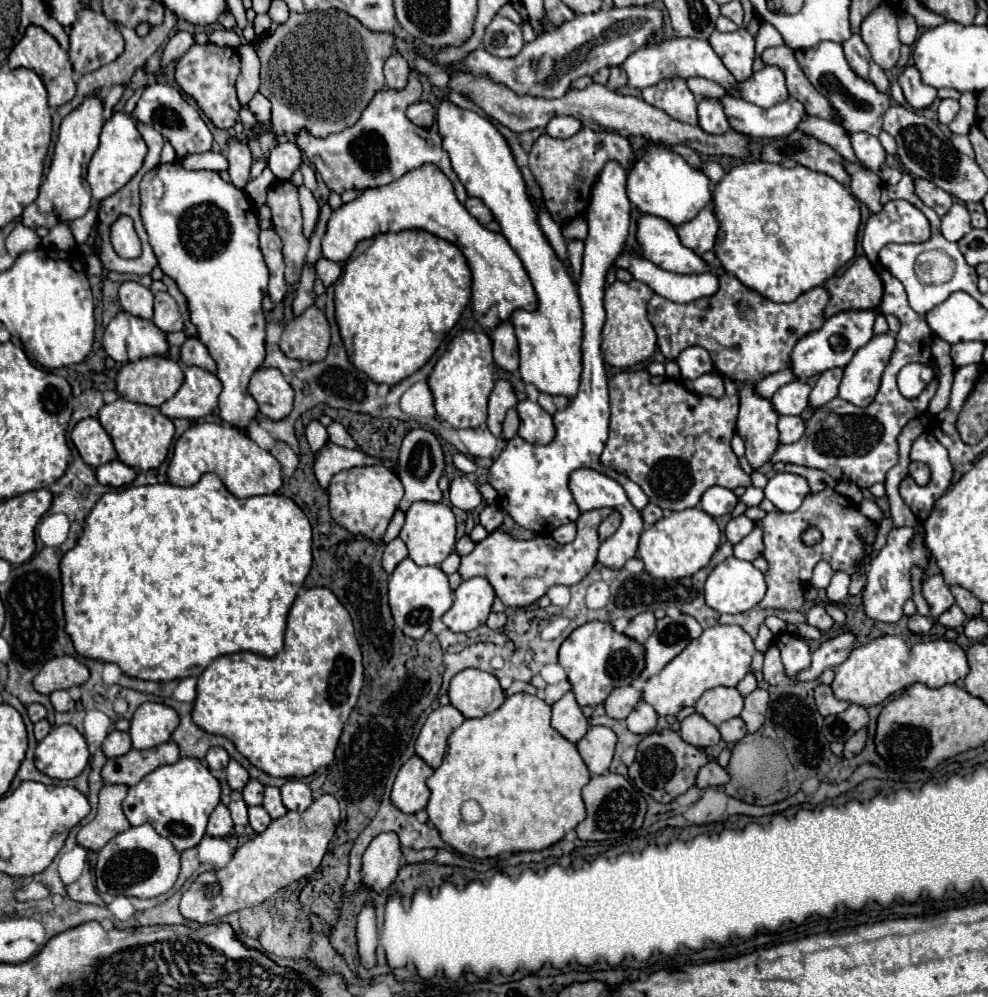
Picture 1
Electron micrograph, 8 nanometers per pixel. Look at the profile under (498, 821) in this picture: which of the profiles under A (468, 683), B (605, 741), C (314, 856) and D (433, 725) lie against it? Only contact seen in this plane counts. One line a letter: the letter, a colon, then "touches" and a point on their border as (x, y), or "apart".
A: touches (488, 713)
B: touches (583, 759)
C: apart
D: touches (446, 744)

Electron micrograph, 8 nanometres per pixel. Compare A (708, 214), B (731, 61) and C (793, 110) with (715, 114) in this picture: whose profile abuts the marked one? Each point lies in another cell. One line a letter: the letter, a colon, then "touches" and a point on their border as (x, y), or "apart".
A: apart
B: apart
C: touches (725, 113)

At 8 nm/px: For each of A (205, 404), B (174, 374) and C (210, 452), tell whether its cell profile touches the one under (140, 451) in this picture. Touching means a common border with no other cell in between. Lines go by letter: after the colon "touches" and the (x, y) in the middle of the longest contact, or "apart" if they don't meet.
A: touches (163, 413)
B: touches (139, 402)
C: touches (170, 450)

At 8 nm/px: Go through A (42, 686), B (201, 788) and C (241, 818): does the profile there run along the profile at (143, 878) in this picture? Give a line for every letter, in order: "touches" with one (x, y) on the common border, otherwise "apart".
A: apart
B: touches (159, 834)
C: apart

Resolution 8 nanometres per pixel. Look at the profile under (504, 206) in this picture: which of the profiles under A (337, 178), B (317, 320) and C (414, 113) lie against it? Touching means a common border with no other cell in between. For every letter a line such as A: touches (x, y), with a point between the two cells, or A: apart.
A: touches (450, 162)
B: apart
C: touches (434, 118)

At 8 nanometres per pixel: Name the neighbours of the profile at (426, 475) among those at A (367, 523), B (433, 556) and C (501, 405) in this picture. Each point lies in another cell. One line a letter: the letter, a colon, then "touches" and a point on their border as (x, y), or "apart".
A: touches (402, 486)
B: touches (422, 500)
C: apart

